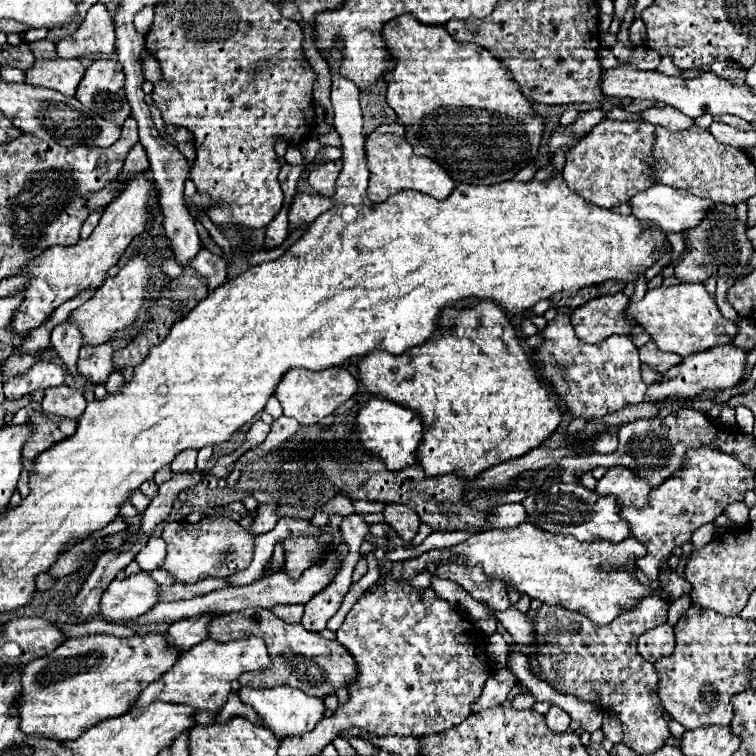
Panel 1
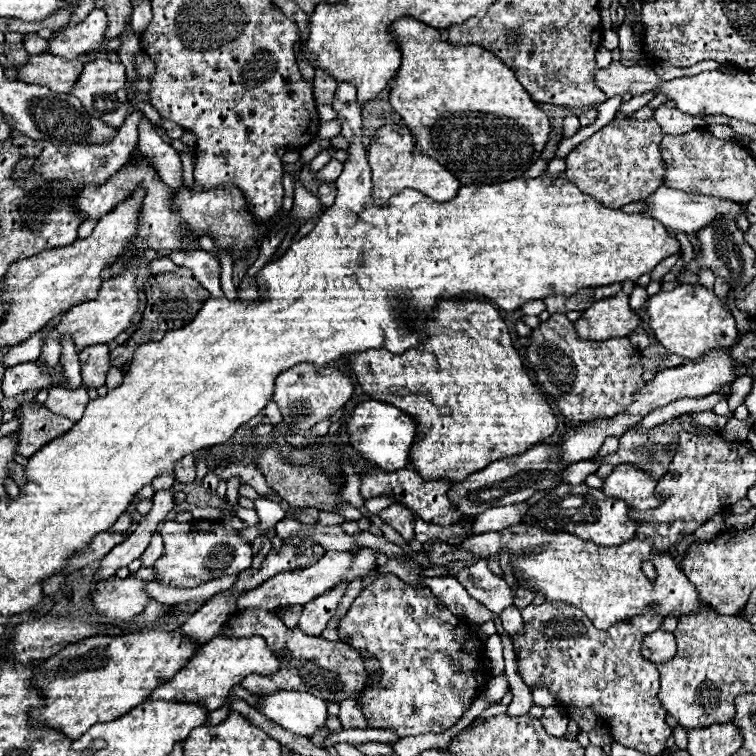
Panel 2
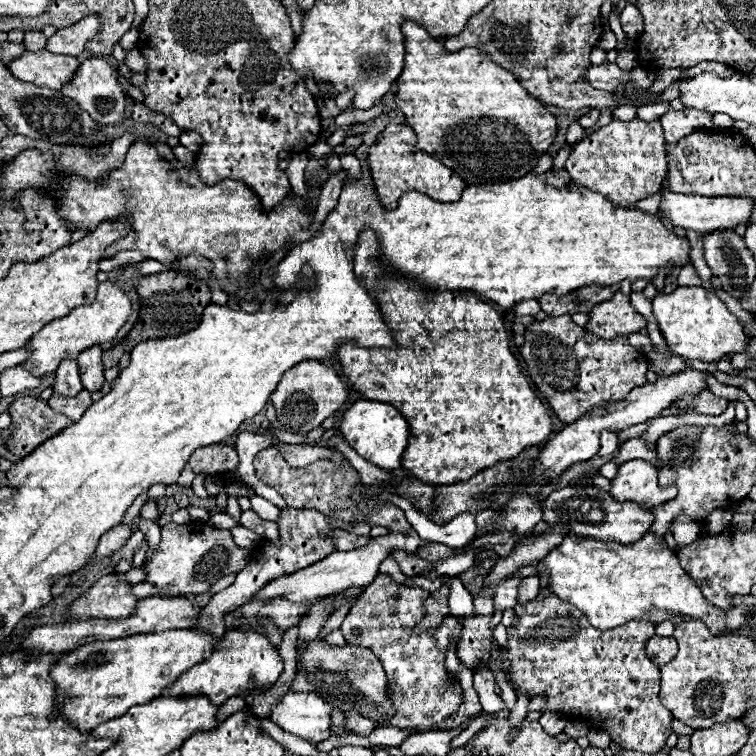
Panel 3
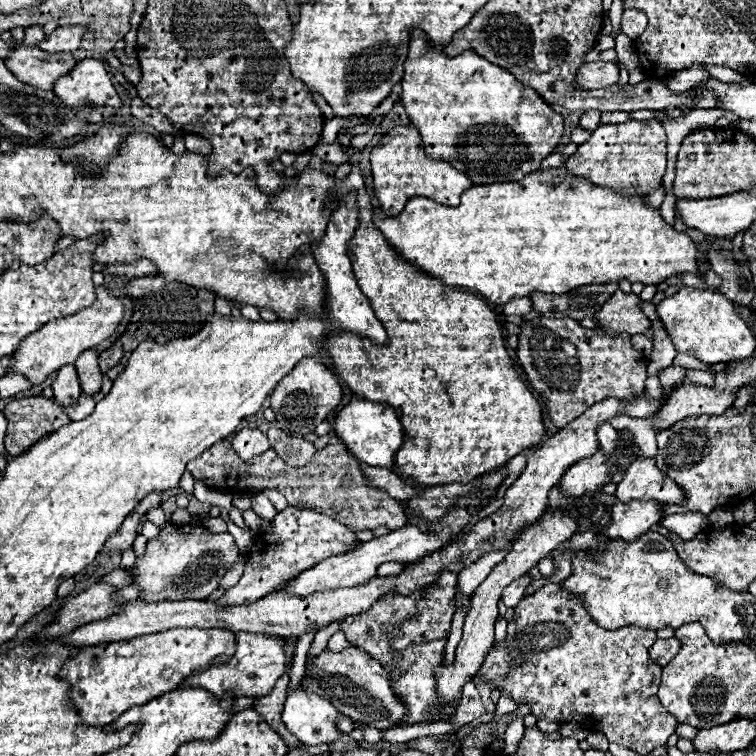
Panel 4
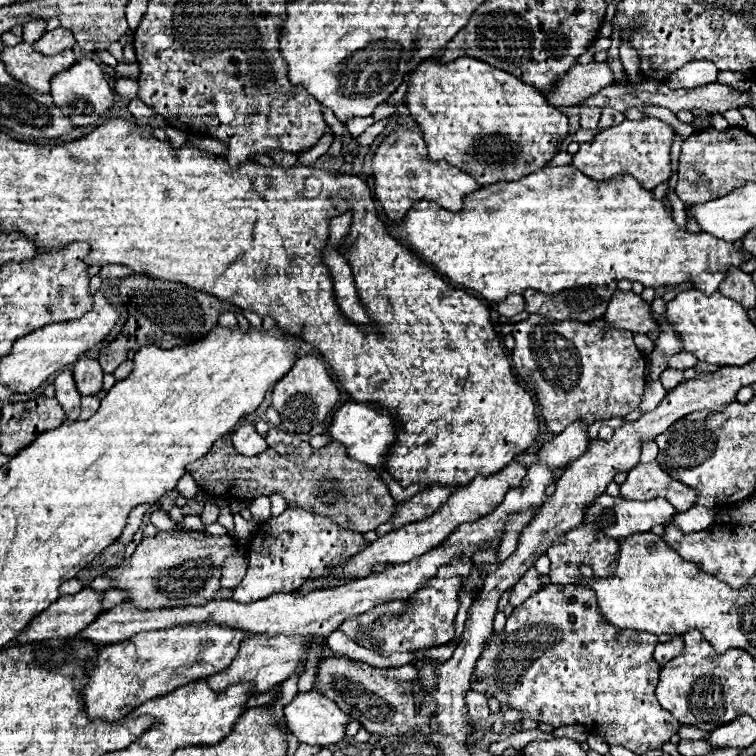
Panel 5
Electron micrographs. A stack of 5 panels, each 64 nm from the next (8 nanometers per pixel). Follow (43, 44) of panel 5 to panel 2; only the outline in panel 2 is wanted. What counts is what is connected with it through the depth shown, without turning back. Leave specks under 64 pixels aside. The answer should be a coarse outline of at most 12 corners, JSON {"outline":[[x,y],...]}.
{"outline":[[94,8],[80,24],[58,32],[48,52],[68,60],[104,42],[108,18]]}

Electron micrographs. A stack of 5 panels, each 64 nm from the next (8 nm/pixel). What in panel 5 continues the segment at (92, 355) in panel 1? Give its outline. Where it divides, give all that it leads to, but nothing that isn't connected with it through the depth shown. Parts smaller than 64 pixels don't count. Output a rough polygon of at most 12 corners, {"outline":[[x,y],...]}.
{"outline":[[80,358],[74,368],[74,382],[82,396],[102,390],[100,364]]}

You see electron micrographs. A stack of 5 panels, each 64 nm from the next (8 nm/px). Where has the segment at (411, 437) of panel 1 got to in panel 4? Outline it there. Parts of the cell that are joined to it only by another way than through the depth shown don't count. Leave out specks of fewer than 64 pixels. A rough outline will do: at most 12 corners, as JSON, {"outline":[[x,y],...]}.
{"outline":[[352,400],[334,418],[348,452],[392,468],[402,424],[388,404]]}

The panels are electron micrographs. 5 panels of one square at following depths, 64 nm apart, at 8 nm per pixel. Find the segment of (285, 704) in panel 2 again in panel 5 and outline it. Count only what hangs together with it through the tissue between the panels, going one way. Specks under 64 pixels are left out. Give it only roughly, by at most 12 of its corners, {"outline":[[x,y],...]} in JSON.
{"outline":[[300,692],[286,708],[288,730],[304,744],[330,746],[350,716],[324,694]]}

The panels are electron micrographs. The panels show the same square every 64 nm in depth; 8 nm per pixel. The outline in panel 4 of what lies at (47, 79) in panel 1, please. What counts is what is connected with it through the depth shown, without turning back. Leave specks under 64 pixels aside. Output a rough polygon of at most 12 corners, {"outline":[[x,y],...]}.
{"outline":[[18,44],[4,62],[20,82],[52,90],[76,66],[70,52],[49,55]]}

